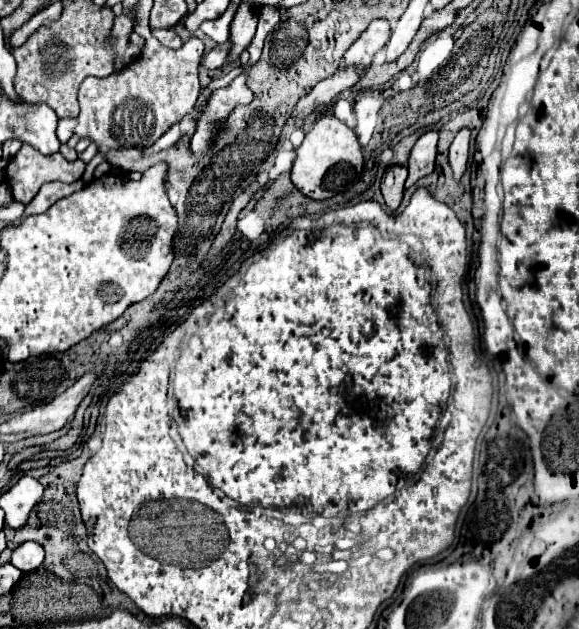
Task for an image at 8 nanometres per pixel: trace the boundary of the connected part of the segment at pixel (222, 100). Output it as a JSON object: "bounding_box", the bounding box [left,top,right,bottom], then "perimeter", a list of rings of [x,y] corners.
{"bounding_box":[191,75,253,155],"perimeter":[[[237,75],[227,87],[213,91],[207,107],[201,113],[195,135],[191,137],[191,151],[203,153],[203,155],[209,153],[209,143],[211,143],[211,137],[215,135],[219,123],[223,123],[225,117],[239,103],[251,103],[251,101],[253,101],[253,93],[245,85],[245,75]]]}

